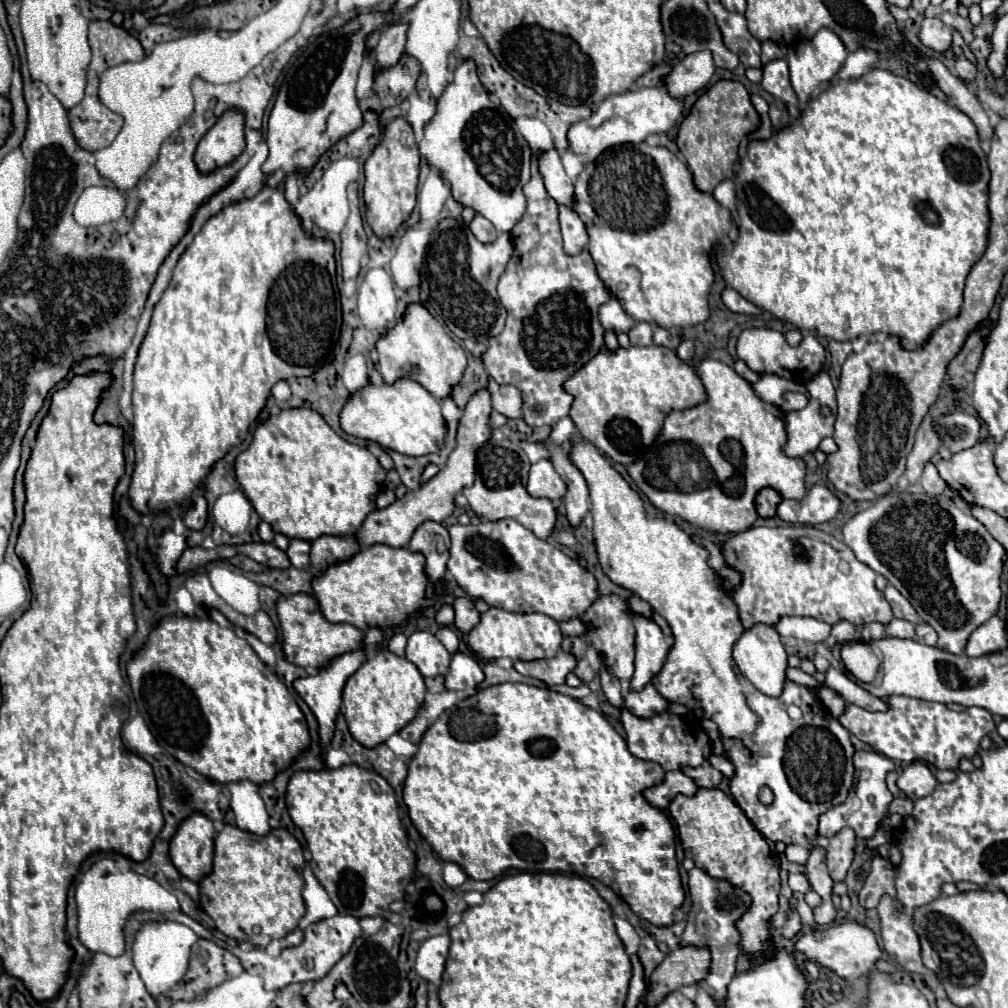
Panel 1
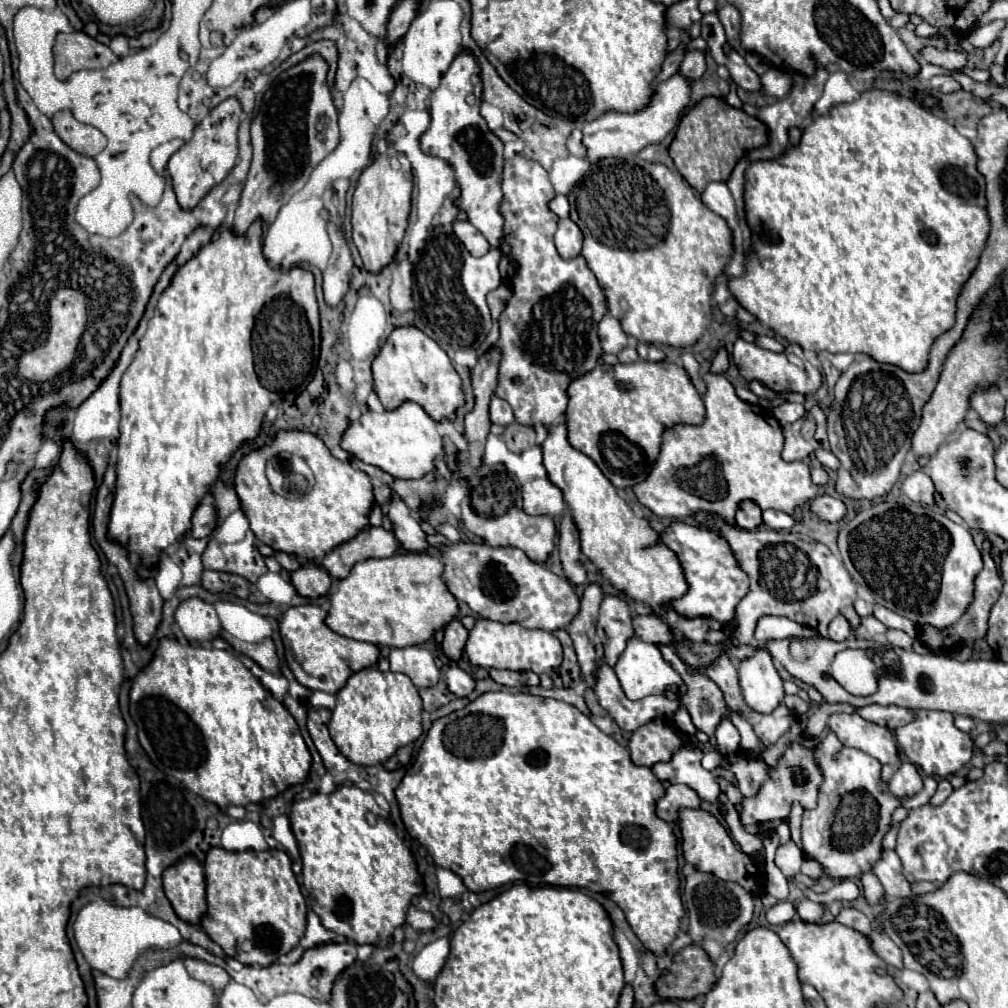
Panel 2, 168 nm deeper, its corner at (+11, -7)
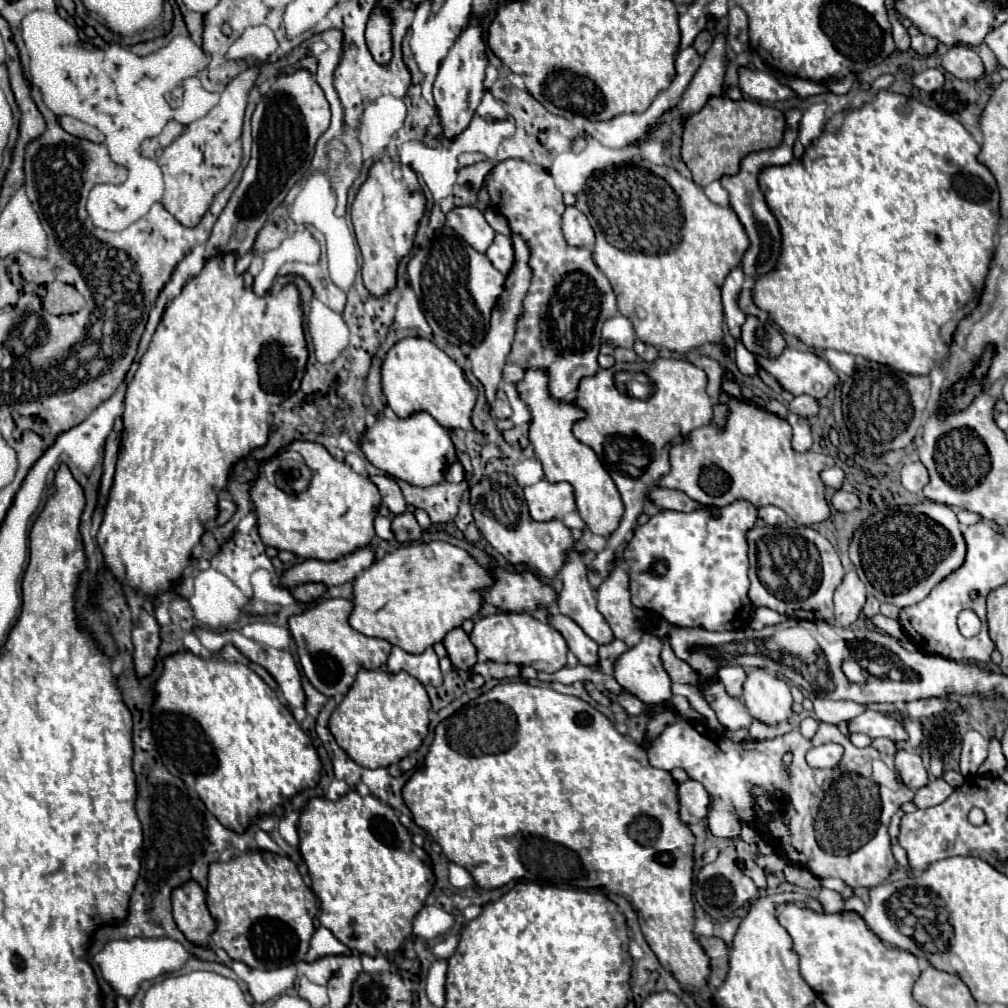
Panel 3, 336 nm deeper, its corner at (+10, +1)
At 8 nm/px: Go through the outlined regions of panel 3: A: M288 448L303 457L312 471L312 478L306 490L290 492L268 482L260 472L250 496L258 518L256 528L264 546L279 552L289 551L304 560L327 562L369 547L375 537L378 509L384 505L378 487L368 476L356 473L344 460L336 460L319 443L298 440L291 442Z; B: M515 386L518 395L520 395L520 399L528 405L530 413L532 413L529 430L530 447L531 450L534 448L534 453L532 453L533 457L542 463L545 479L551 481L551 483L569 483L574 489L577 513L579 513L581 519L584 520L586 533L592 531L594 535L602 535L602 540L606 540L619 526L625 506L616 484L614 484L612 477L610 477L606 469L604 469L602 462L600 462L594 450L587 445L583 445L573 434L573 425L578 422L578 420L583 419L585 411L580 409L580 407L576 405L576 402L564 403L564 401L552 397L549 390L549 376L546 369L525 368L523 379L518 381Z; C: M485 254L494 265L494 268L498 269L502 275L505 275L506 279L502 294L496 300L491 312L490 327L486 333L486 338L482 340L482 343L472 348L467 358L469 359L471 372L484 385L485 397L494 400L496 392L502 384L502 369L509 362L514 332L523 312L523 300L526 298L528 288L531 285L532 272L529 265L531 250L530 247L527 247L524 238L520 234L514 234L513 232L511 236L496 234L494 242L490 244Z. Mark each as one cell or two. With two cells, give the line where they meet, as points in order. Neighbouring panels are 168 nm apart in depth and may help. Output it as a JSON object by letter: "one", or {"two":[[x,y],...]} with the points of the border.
{"A":"one","B":"one","C":{"two":[[511,236],[514,255],[507,275]]}}

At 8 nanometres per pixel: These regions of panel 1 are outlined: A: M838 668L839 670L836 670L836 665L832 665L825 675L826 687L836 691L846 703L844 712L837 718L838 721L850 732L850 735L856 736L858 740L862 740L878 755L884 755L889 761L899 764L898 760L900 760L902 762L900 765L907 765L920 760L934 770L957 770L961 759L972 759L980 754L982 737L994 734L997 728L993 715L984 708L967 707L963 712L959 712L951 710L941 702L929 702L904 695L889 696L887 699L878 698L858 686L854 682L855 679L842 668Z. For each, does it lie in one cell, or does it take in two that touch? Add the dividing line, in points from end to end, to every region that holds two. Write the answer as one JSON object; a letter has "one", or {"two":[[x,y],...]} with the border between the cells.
{"A":{"two":[[887,699],[888,708],[883,711],[870,711],[859,705],[846,703]]}}

